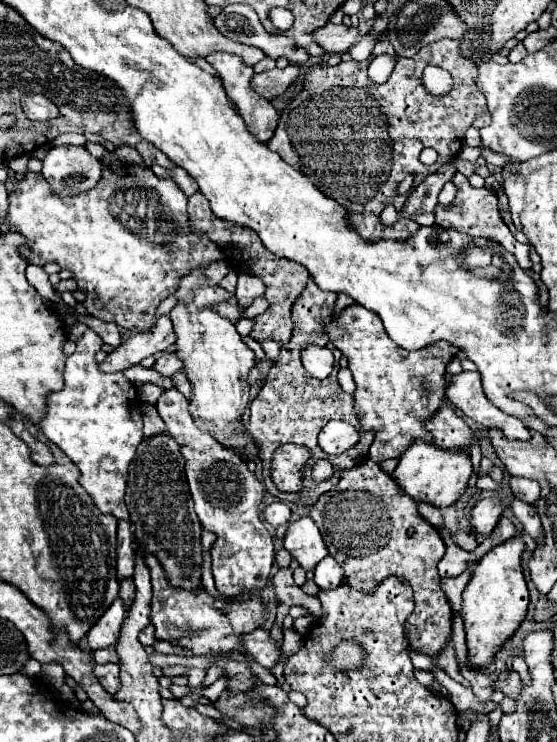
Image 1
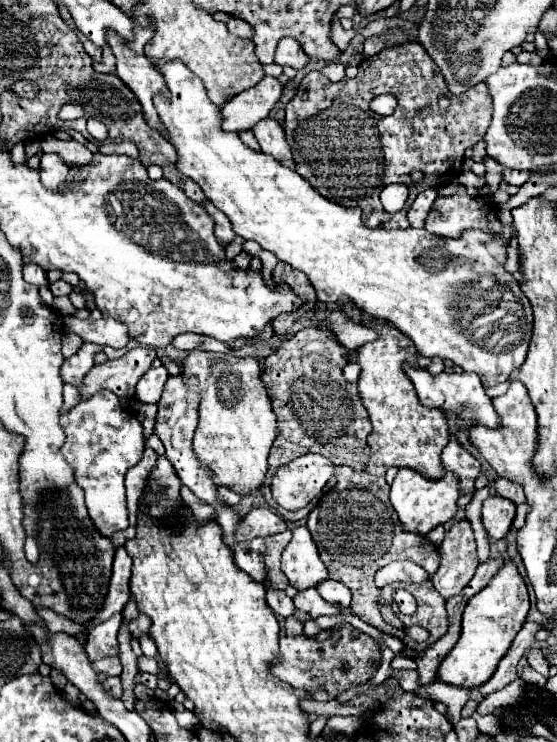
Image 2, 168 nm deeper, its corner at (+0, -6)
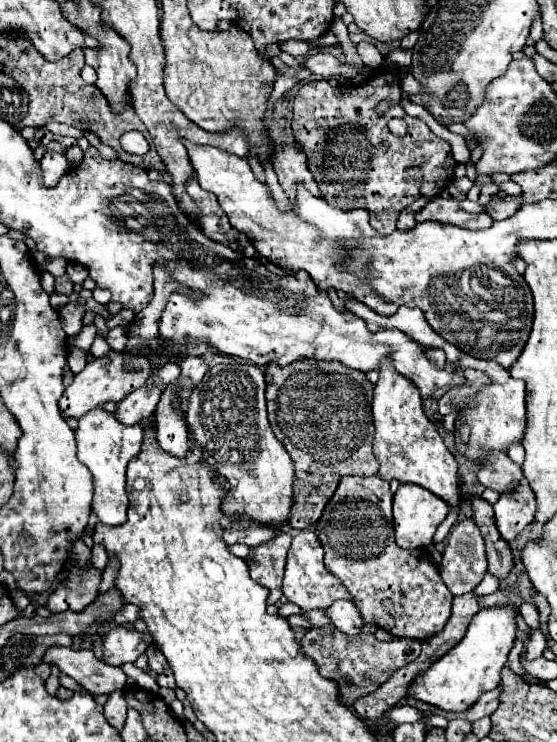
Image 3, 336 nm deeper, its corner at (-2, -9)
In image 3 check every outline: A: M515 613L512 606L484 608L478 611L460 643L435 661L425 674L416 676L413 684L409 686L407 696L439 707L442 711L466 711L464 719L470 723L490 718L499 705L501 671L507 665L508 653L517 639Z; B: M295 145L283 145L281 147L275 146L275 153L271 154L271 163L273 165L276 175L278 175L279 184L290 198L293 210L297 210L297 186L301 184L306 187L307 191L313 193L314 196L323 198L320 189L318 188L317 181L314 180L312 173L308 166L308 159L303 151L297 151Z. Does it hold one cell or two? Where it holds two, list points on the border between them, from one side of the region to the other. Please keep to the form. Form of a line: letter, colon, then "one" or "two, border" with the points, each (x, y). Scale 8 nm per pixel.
A: two, border (500, 686), (484, 692), (465, 710)
B: one

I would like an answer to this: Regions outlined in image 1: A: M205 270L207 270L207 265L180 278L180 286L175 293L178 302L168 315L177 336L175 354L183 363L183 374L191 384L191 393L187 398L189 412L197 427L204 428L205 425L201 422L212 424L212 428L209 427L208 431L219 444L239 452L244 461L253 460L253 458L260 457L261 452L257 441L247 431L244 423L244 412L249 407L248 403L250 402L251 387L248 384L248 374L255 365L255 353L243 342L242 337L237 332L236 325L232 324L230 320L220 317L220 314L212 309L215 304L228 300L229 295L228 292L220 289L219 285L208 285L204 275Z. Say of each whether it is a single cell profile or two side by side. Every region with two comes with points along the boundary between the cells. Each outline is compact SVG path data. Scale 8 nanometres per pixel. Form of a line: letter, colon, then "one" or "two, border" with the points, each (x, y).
A: one

